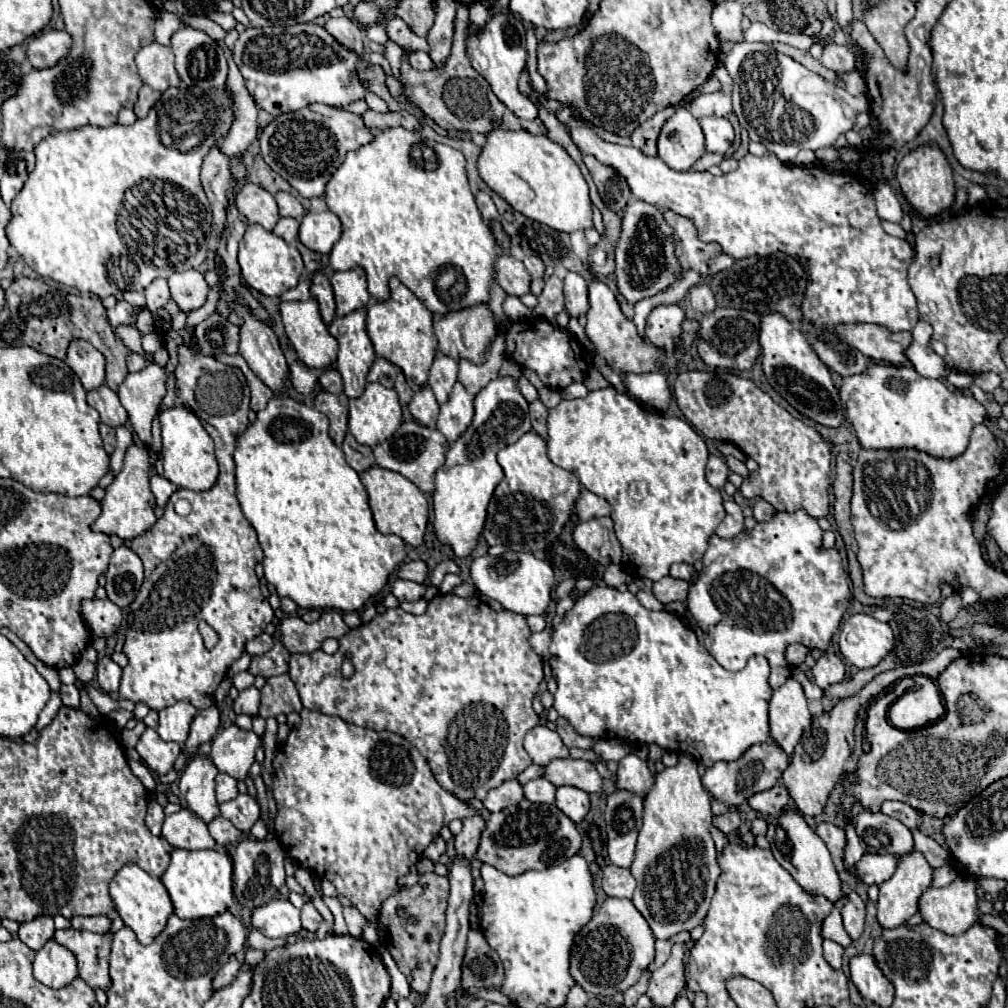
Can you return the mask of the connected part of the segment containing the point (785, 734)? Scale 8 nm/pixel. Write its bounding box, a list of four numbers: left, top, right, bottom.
[769,677,811,757]

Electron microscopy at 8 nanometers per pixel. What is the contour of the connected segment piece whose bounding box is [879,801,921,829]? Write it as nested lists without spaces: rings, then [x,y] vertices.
[[[885,801],[879,811],[893,817],[893,819],[897,819],[897,821],[901,821],[909,829],[917,829],[919,823],[921,823],[919,811],[915,811],[913,807],[909,807],[907,803],[901,803],[901,801]]]

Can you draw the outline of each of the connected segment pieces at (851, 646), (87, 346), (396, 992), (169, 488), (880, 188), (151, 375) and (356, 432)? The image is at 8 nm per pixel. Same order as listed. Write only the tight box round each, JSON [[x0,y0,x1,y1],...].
[[839,613,893,669],[67,339,105,391],[381,949,411,1003],[151,475,177,507],[875,183,903,223],[119,363,167,445],[349,383,401,447]]

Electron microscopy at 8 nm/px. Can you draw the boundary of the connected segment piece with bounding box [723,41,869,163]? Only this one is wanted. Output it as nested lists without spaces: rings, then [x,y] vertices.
[[[737,43],[731,51],[723,53],[723,65],[733,77],[733,113],[737,115],[741,127],[747,129],[749,139],[765,145],[773,151],[783,163],[795,163],[795,157],[801,149],[821,149],[833,147],[845,131],[855,125],[855,117],[861,111],[869,111],[867,97],[853,97],[843,87],[823,79],[821,75],[805,69],[801,63],[791,57],[777,53],[767,43]]]

